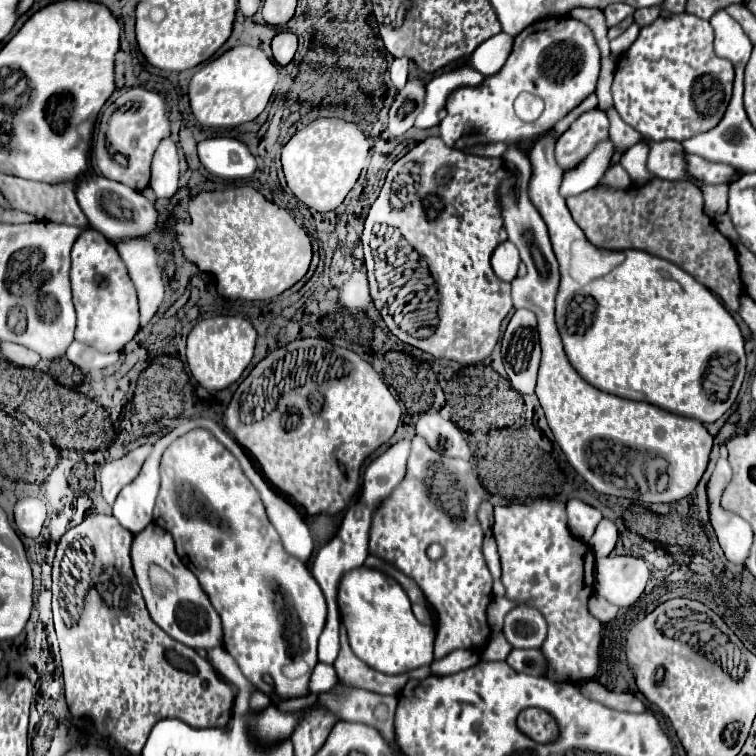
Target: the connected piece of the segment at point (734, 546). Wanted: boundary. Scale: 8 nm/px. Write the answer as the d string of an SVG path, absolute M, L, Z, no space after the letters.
M709 501L709 512L710 523L713 524L713 530L719 538L719 544L727 560L735 562L737 566L745 566L745 560L753 544L751 526L741 516L721 508L719 503Z

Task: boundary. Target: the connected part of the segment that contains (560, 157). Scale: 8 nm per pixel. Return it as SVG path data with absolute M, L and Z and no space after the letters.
M595 108L579 116L555 144L555 160L563 172L567 172L567 168L575 168L575 164L579 164L579 160L583 160L583 156L595 148L595 144L609 140L607 132L609 120L605 110Z

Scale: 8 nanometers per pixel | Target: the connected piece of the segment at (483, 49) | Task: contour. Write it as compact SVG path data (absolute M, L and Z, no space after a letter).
M499 32L497 36L491 36L489 40L485 40L471 54L469 60L483 76L491 76L501 70L507 56L511 54L511 46L513 46L513 38L507 36L505 32Z

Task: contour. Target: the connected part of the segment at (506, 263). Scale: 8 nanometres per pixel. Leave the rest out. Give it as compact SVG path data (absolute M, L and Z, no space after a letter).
M509 240L501 242L493 256L491 256L491 264L493 264L493 270L495 274L505 280L505 282L511 282L515 276L517 276L517 266L519 266L521 258L519 258L519 250L515 248L515 244L511 244Z

